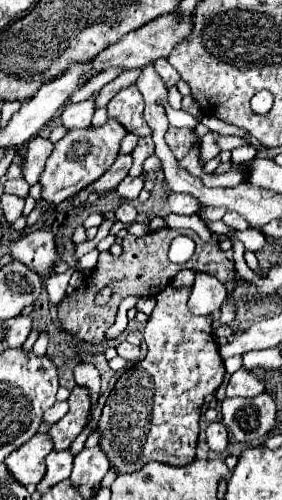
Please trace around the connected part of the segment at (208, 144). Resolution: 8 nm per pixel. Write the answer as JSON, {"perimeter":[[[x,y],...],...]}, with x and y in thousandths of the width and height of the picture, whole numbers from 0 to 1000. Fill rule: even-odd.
{"perimeter":[[[752,262],[716,274],[720,286],[709,296],[706,316],[706,324],[716,332],[723,332],[752,316],[766,314],[780,304],[780,298],[766,290],[766,274],[777,274],[777,268]]]}

